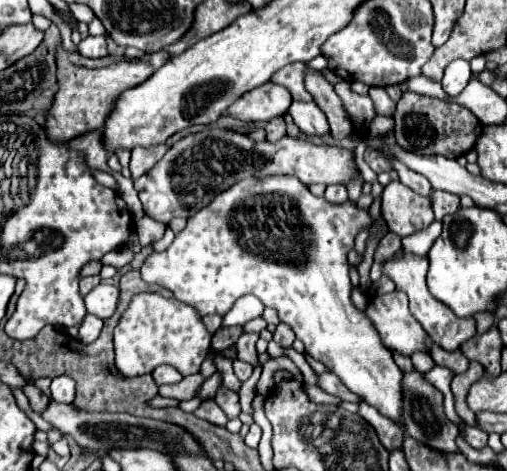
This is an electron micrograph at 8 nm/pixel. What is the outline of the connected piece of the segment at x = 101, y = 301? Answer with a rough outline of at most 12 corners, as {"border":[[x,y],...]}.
{"border":[[99,283],[85,299],[87,313],[101,319],[115,311],[119,287]]}

